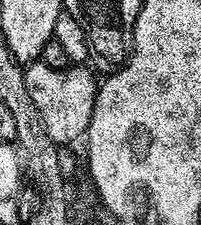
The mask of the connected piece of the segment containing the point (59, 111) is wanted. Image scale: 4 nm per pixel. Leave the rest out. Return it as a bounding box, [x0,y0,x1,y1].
[24,60,99,144]

